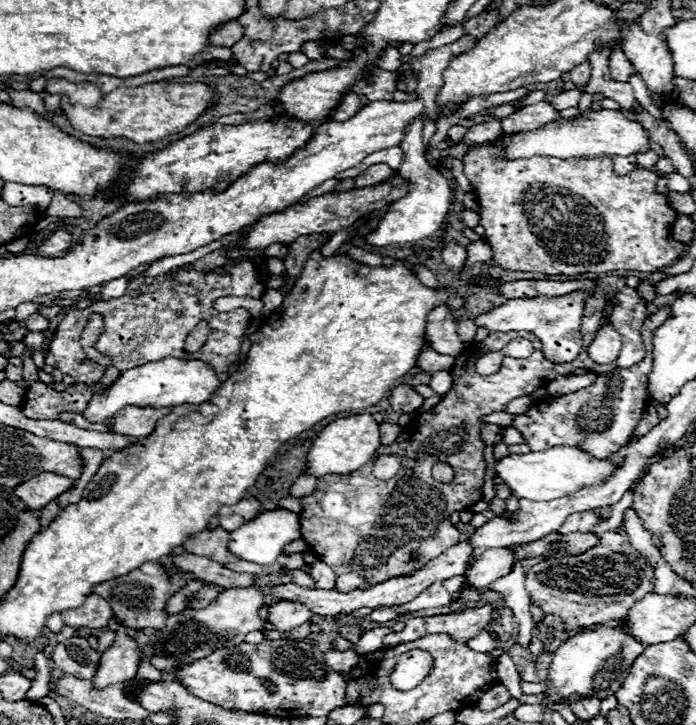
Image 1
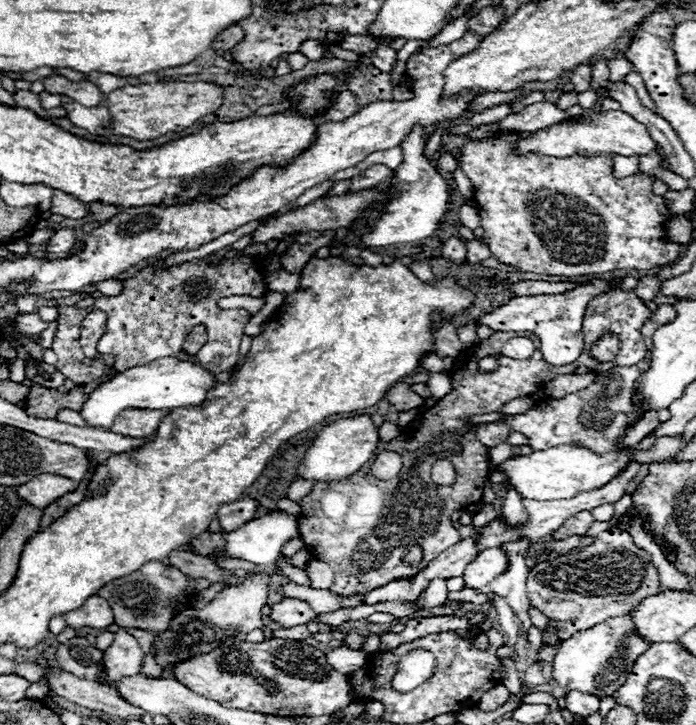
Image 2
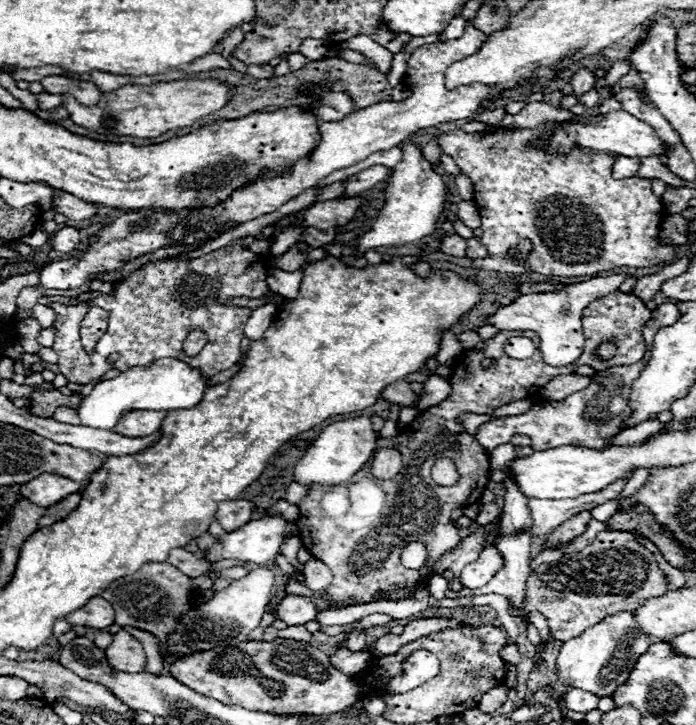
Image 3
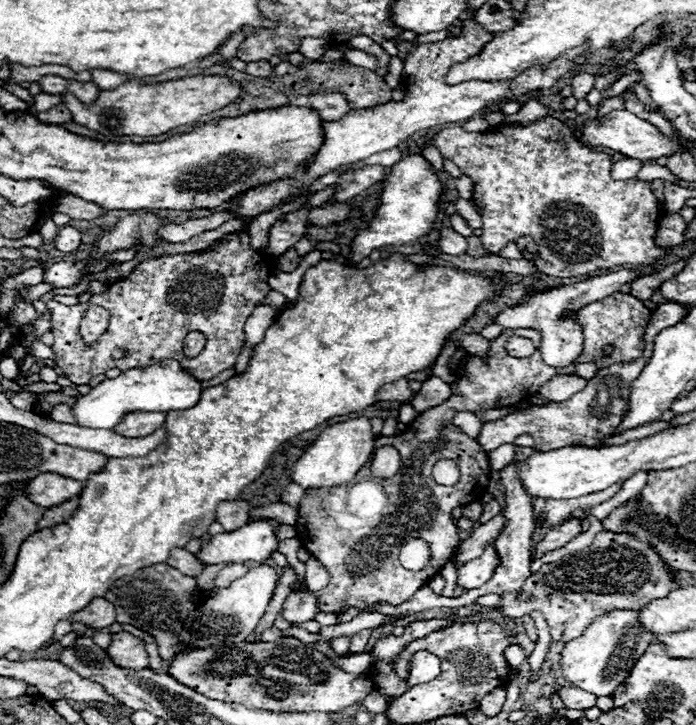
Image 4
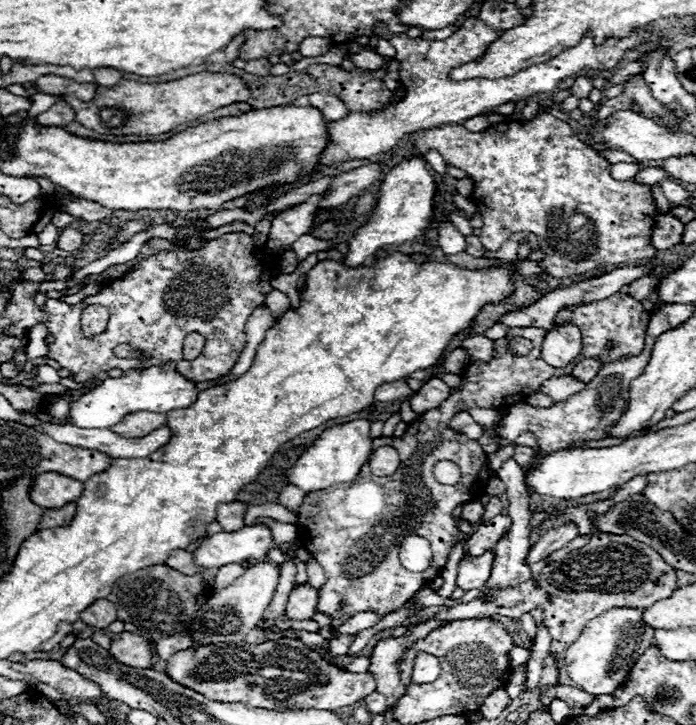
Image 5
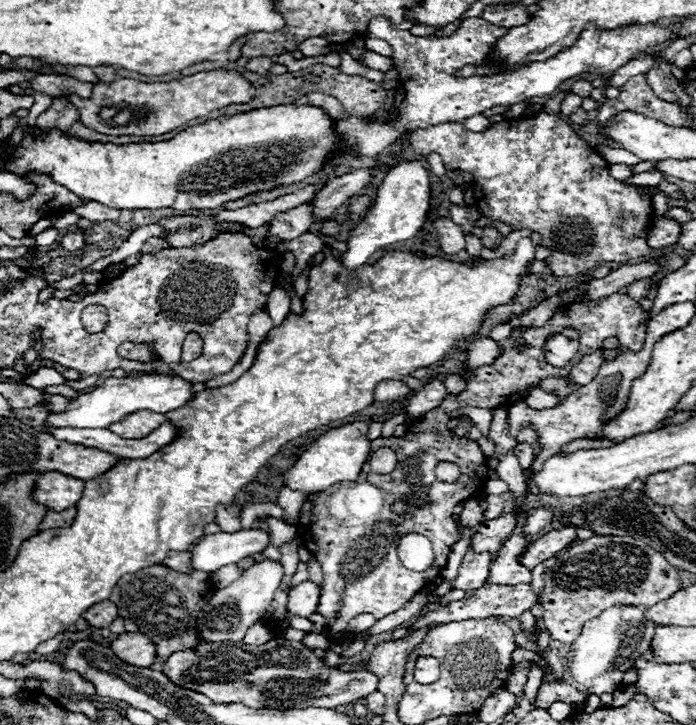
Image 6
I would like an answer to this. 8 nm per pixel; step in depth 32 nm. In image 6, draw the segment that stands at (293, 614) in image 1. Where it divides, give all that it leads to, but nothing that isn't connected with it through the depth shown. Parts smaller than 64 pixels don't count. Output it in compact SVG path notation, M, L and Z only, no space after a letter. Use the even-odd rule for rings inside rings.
M306 580L306 582L302 582L302 584L298 584L298 586L294 586L290 590L288 612L294 614L294 616L308 618L308 616L312 616L316 612L318 600L320 600L320 586Z

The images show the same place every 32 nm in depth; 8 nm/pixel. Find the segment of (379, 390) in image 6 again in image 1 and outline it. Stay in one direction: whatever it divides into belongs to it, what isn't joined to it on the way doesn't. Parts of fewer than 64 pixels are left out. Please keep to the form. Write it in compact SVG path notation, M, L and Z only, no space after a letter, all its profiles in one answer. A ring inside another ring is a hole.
M400 384L400 386L392 388L388 392L386 400L388 400L390 408L394 412L398 412L398 414L414 412L414 410L418 410L424 404L424 398L418 392L414 392L410 386L406 386L406 384Z

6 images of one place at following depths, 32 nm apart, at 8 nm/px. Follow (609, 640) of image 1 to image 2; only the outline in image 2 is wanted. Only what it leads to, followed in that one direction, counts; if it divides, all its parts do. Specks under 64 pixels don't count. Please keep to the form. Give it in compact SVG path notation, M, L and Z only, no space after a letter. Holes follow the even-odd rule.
M630 614L606 620L604 624L596 624L588 630L578 632L558 646L552 664L552 680L564 690L564 694L578 690L598 698L612 696L624 684L632 664L642 652L646 652L646 648L648 644L634 634Z

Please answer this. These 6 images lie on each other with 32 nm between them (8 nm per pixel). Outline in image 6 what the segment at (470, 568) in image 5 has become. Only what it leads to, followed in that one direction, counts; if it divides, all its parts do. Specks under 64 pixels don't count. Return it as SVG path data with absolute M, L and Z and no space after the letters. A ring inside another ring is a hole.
M470 548L460 564L458 576L454 580L454 588L460 590L476 590L480 588L490 574L490 564L492 564L492 556L488 552L484 554L474 554Z

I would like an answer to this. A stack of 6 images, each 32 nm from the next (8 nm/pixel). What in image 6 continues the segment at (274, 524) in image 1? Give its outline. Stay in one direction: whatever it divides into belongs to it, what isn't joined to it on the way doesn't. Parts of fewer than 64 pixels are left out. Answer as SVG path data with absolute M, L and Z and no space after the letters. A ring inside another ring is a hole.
M248 528L242 532L218 532L204 536L192 550L192 566L202 572L218 570L236 564L242 558L258 558L270 544L270 534L262 528Z

